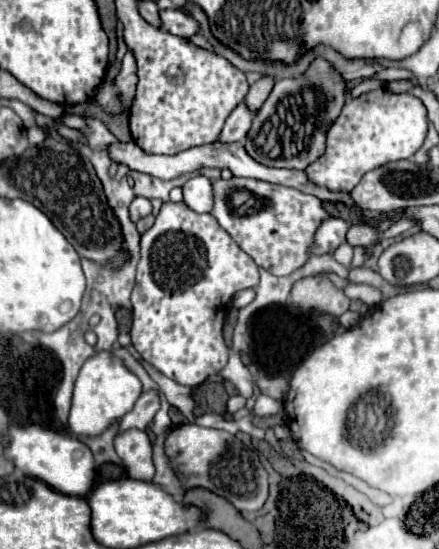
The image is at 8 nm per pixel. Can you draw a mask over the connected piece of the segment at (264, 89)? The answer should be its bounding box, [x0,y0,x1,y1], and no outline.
[244,76,274,112]

